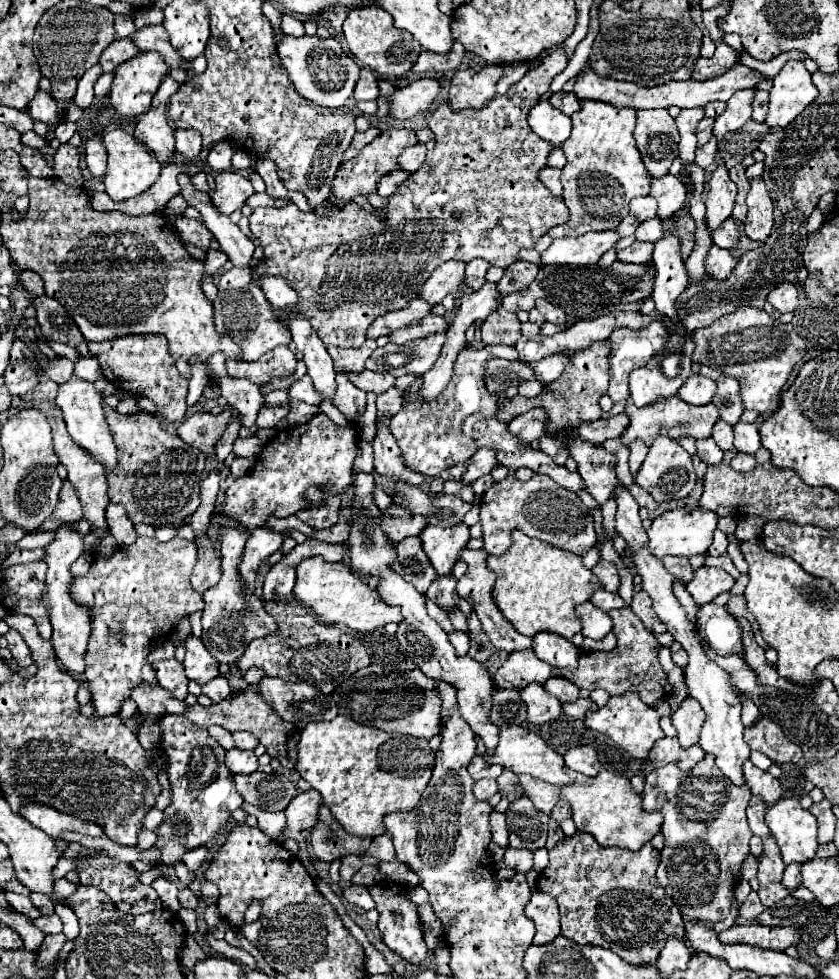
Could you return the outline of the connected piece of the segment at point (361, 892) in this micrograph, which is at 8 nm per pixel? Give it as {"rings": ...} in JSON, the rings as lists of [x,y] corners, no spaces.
{"rings":[[[348,887],[342,892],[343,897],[351,904],[357,905],[363,909],[374,909],[374,901],[368,893],[368,889],[362,887]]]}

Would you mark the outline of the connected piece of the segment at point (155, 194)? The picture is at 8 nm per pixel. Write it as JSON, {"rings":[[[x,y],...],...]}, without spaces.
{"rings":[[[166,165],[158,177],[158,181],[146,189],[146,193],[120,201],[120,211],[126,215],[146,215],[146,213],[162,213],[164,205],[180,193],[178,175],[180,173],[198,173],[198,165]]]}

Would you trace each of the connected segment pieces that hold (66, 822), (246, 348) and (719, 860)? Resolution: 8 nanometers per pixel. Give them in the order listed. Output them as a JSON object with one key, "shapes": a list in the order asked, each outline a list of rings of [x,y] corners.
{"shapes":[[[[24,805],[22,817],[26,817],[34,827],[42,829],[46,835],[50,835],[52,839],[62,839],[64,833],[82,833],[82,835],[90,835],[90,837],[100,837],[104,835],[104,831],[100,829],[100,825],[94,825],[90,821],[82,821],[78,817],[60,813],[52,807],[46,805]]],[[[232,267],[230,271],[226,271],[218,281],[218,297],[214,303],[216,303],[216,307],[214,307],[216,331],[220,335],[232,337],[234,343],[240,345],[240,349],[242,349],[240,359],[256,361],[268,349],[274,349],[278,345],[290,345],[290,331],[274,317],[262,289],[258,285],[250,283],[248,269]]],[[[706,755],[690,773],[670,763],[646,775],[642,791],[644,811],[662,813],[664,849],[656,871],[666,895],[674,897],[680,913],[688,921],[716,923],[726,919],[734,901],[734,883],[740,879],[740,865],[748,857],[748,841],[752,837],[746,807],[752,797],[748,785],[732,785],[732,781],[714,765],[714,757]]]]}

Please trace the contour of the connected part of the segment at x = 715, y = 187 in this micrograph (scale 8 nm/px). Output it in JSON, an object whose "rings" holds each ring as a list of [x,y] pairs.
{"rings":[[[718,165],[710,177],[710,191],[706,195],[706,223],[714,231],[726,217],[732,215],[736,199],[736,183],[728,177],[726,165]]]}

